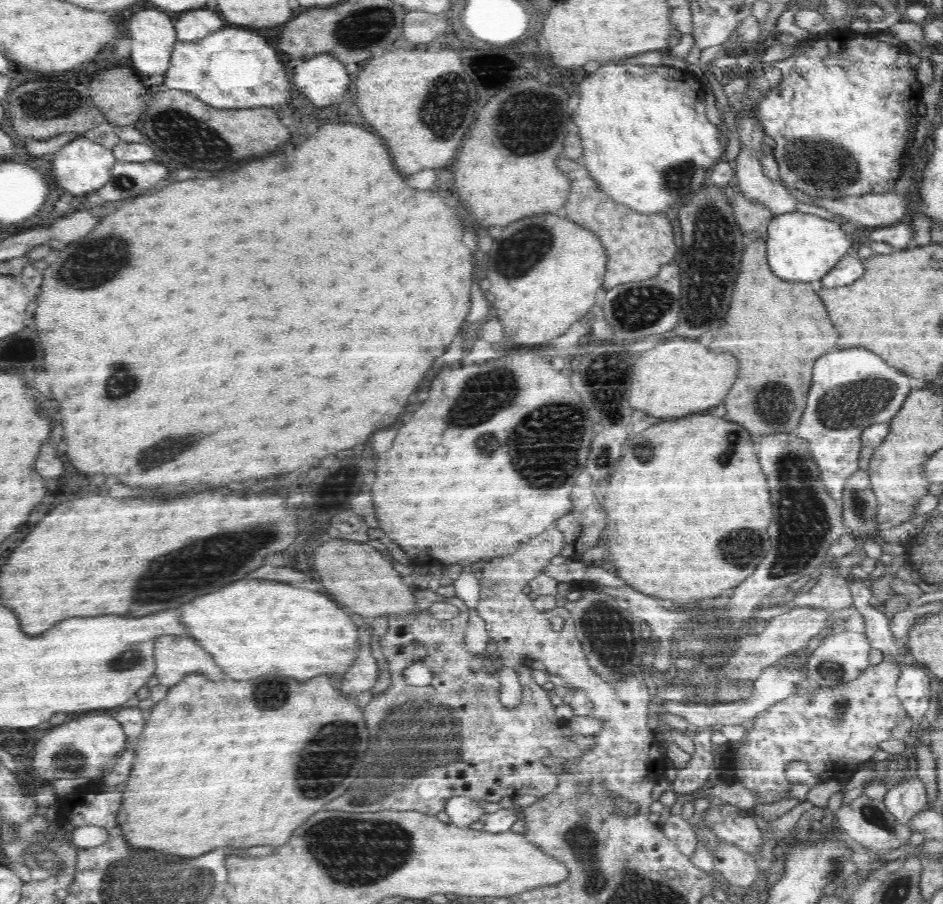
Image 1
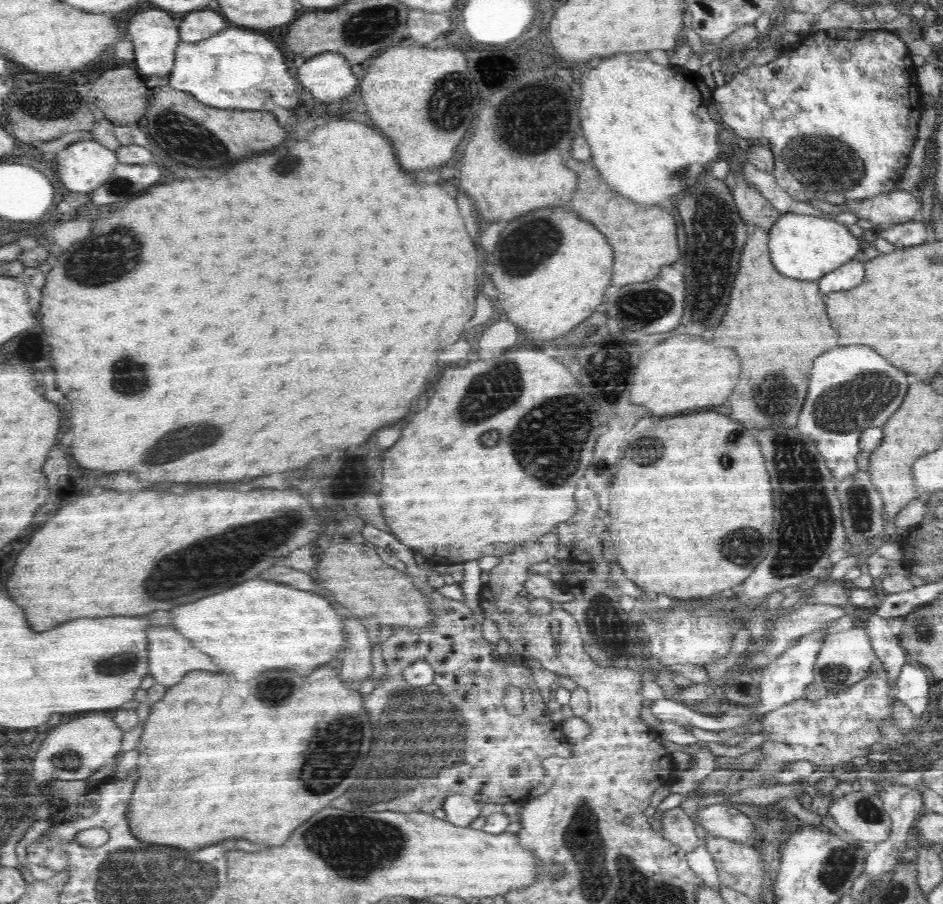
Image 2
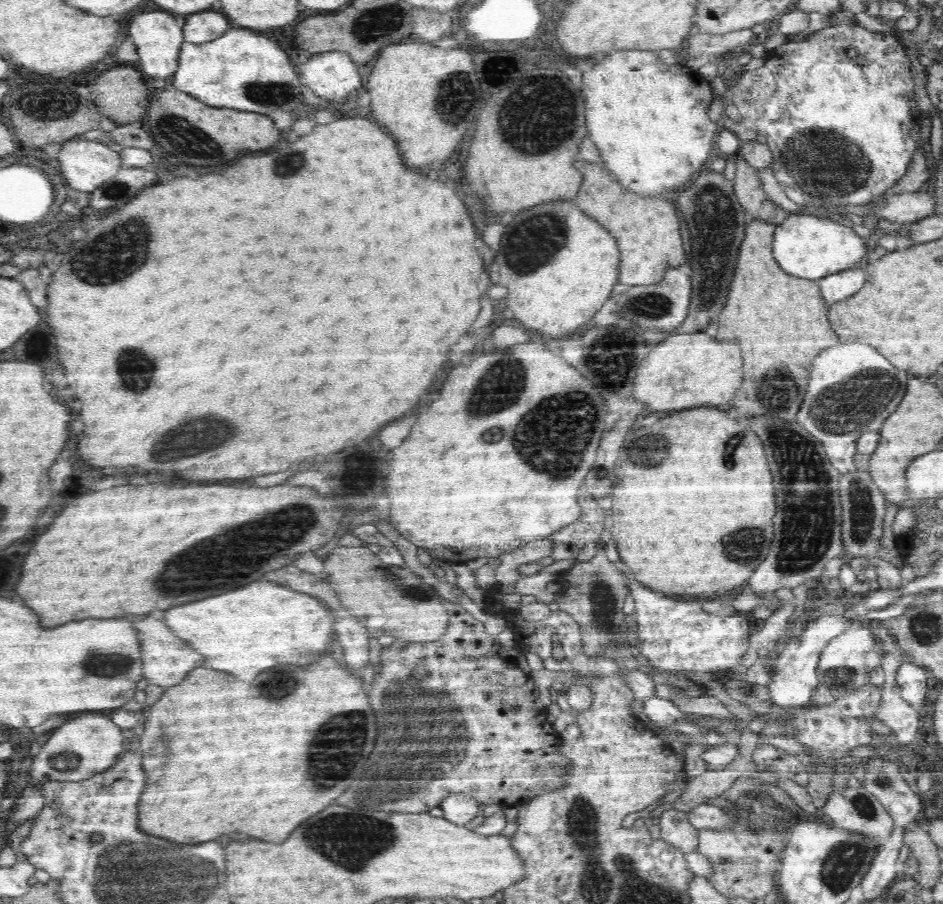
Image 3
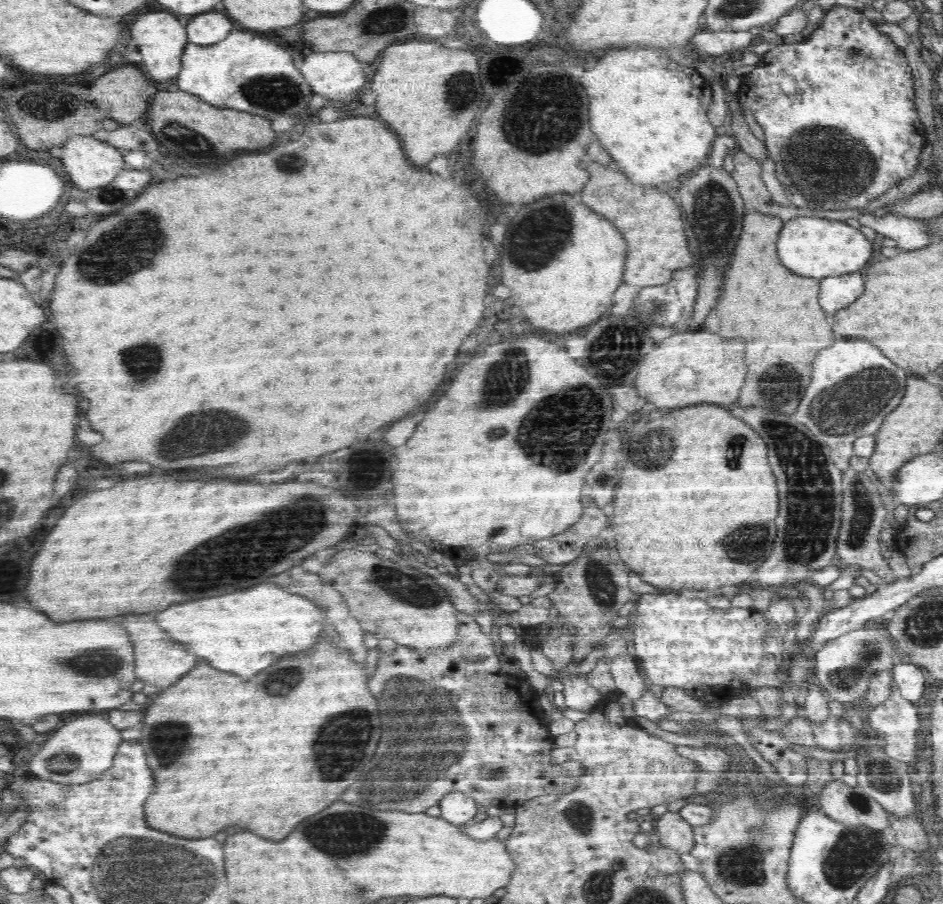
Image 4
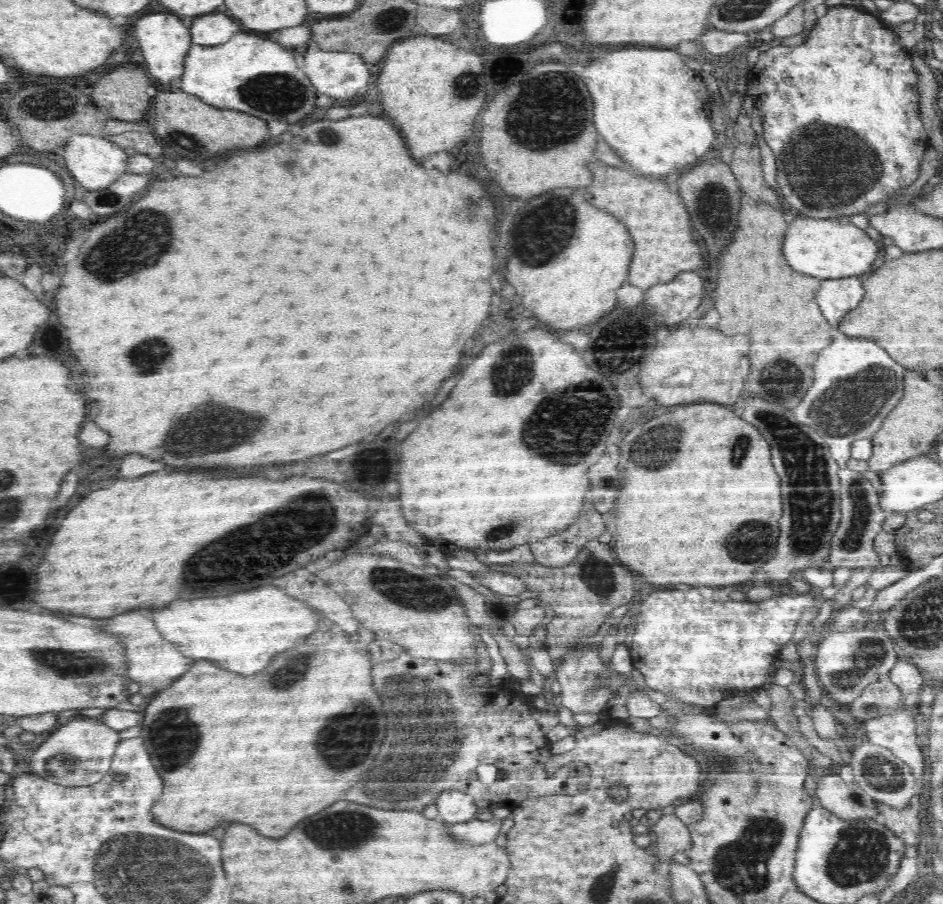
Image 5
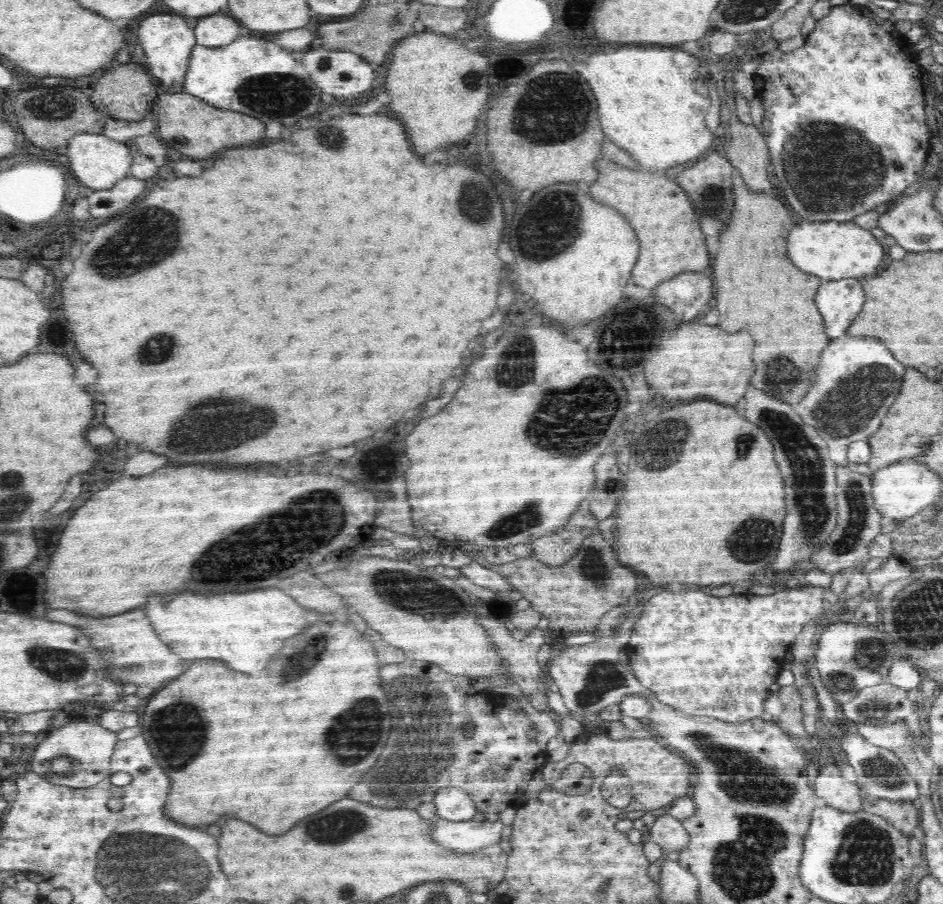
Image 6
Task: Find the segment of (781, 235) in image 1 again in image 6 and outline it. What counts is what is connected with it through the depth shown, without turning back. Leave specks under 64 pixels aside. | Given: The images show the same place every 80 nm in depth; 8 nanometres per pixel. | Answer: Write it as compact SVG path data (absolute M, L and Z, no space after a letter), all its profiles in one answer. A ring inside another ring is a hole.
M798 220L798 226L789 232L788 256L796 267L808 274L814 274L822 282L874 276L884 260L884 248L867 229L862 229L854 221L808 222Z

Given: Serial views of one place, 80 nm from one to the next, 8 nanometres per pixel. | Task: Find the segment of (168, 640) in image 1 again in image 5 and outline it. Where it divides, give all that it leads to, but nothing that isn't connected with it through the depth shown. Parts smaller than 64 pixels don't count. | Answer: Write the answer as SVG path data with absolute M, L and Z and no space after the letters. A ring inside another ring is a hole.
M136 610L114 616L110 620L94 620L102 632L117 636L120 644L125 646L125 663L127 675L141 686L150 685L157 690L165 689L173 680L182 676L196 662L194 658L180 654L179 646L168 642L152 622L150 610Z

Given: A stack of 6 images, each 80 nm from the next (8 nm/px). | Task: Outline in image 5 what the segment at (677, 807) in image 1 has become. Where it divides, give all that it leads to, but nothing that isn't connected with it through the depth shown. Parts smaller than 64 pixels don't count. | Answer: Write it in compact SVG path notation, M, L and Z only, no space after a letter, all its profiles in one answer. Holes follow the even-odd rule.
M674 813L662 815L652 826L651 835L657 844L655 854L658 860L684 852L693 843L687 825Z

